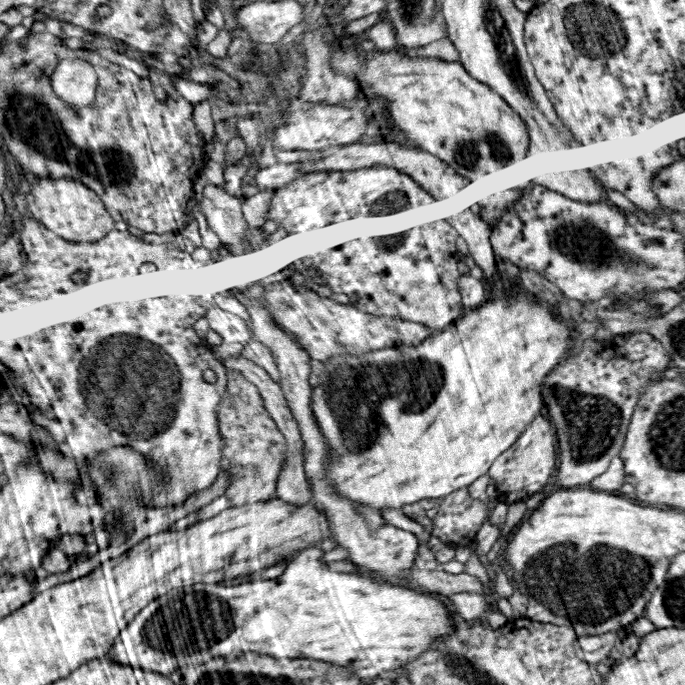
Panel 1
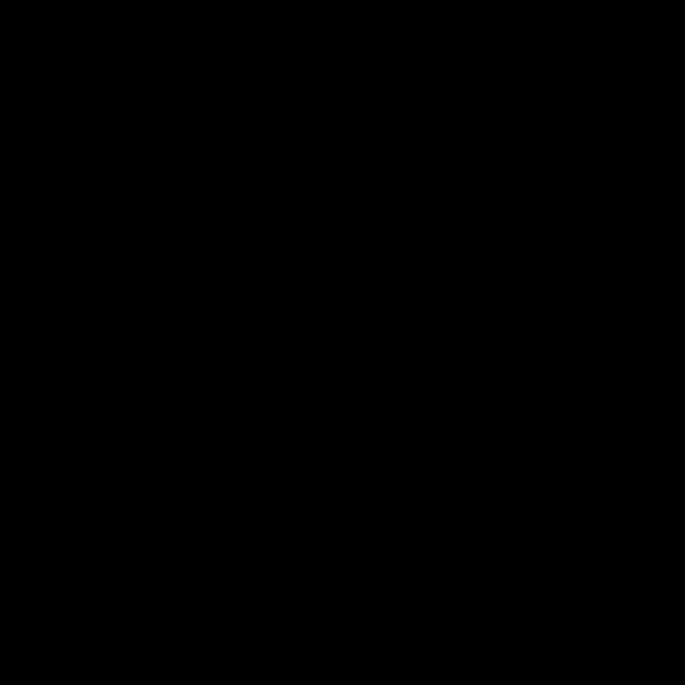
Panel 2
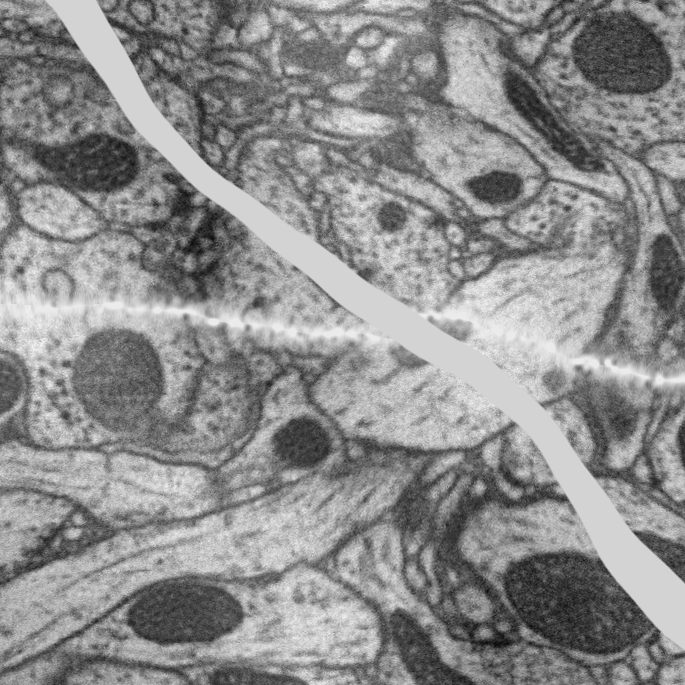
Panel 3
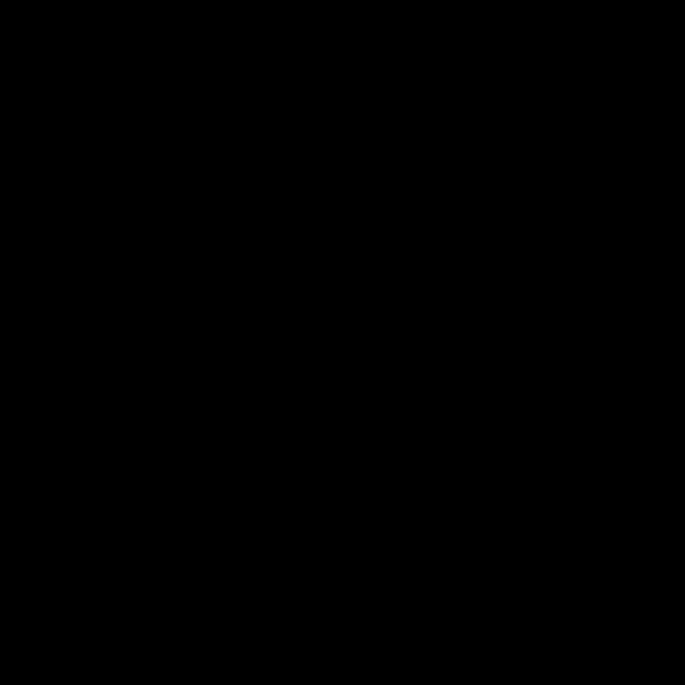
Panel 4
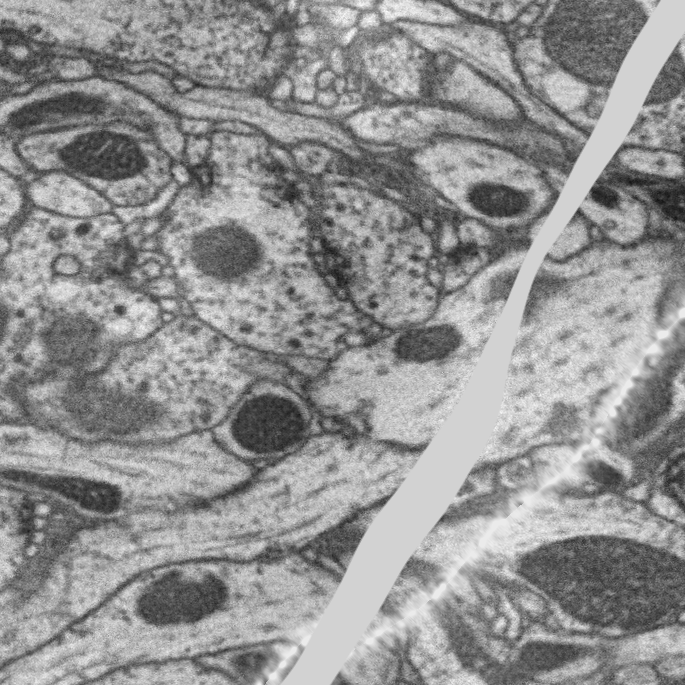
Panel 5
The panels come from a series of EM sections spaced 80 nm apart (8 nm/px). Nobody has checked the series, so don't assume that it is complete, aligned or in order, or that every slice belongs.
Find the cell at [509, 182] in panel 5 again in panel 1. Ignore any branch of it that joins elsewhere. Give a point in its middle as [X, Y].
[472, 128]

